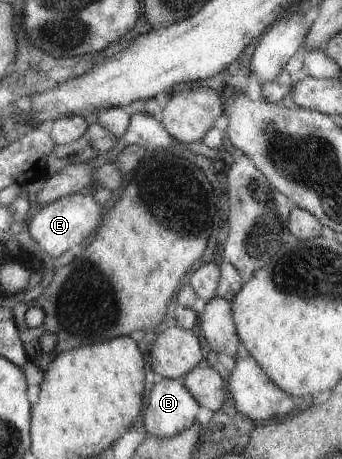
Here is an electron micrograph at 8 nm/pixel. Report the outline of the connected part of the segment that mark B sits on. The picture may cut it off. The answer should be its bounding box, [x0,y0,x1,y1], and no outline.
[138,378,198,438]

